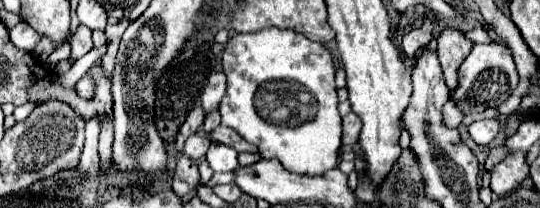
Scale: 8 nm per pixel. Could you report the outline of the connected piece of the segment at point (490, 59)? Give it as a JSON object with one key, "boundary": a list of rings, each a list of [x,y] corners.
{"boundary":[[[493,41],[489,45],[475,43],[469,57],[459,67],[459,83],[455,89],[451,89],[451,99],[463,111],[463,115],[469,115],[473,111],[483,113],[489,107],[499,107],[511,95],[517,83],[519,77],[515,71],[511,49],[507,49],[507,45],[503,45],[501,41]]]}

